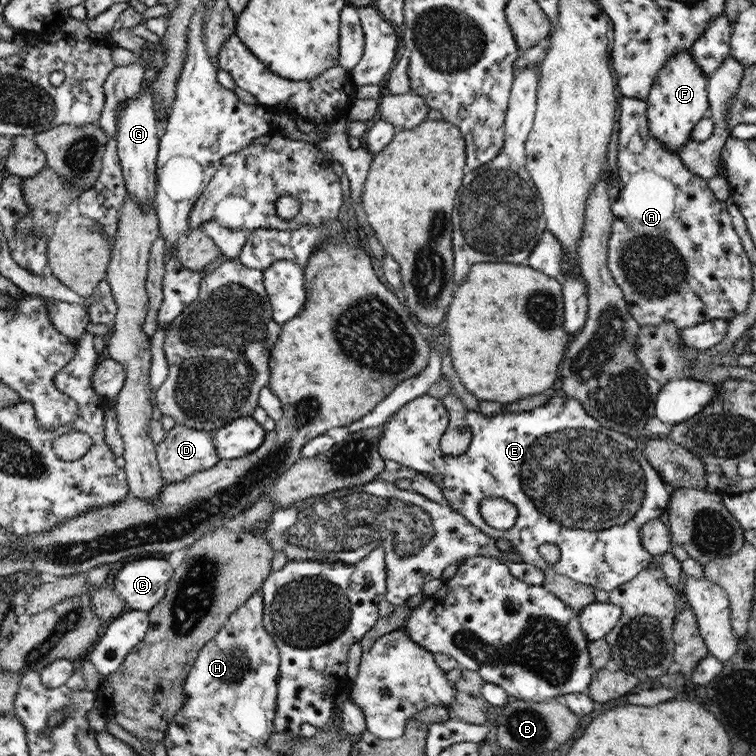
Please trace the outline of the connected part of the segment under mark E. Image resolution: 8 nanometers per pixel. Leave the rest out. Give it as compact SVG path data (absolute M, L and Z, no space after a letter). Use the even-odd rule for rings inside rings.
M552 392L545 406L529 412L505 412L489 418L480 412L468 411L466 420L472 431L468 450L458 456L444 454L439 442L448 428L449 413L440 399L420 396L404 404L384 425L378 441L379 455L384 460L394 460L424 476L428 475L444 494L452 510L460 512L484 534L506 540L525 563L541 569L548 568L549 564L538 552L538 547L545 542L554 542L560 548L559 560L551 564L554 572L606 591L618 588L648 568L653 557L647 555L642 546L641 530L648 520L665 518L672 488L646 460L641 440L604 428L587 414L578 400L561 398ZM486 497L506 499L516 505L519 518L516 518L512 528L496 530L484 522L480 501Z

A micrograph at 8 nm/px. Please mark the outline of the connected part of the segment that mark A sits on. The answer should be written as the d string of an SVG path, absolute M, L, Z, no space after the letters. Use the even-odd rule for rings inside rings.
M624 96L620 101L620 142L618 142L618 178L622 182L620 196L611 205L611 211L614 215L612 221L611 234L607 248L607 264L616 286L622 290L626 306L630 314L636 319L640 327L644 326L662 326L664 322L674 322L678 329L678 335L684 328L702 324L702 322L711 321L716 318L732 320L736 315L744 312L754 289L754 278L752 278L752 263L748 260L746 251L742 247L742 242L732 225L732 217L726 209L725 203L716 199L714 193L708 187L708 180L695 175L676 153L670 153L664 149L660 143L650 133L647 118L647 100Z

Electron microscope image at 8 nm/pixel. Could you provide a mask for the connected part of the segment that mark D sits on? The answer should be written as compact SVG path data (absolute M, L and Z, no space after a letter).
M182 424L174 425L167 431L162 442L155 445L159 470L166 484L185 482L192 474L213 468L220 462L220 456L215 449L213 432L192 430Z

